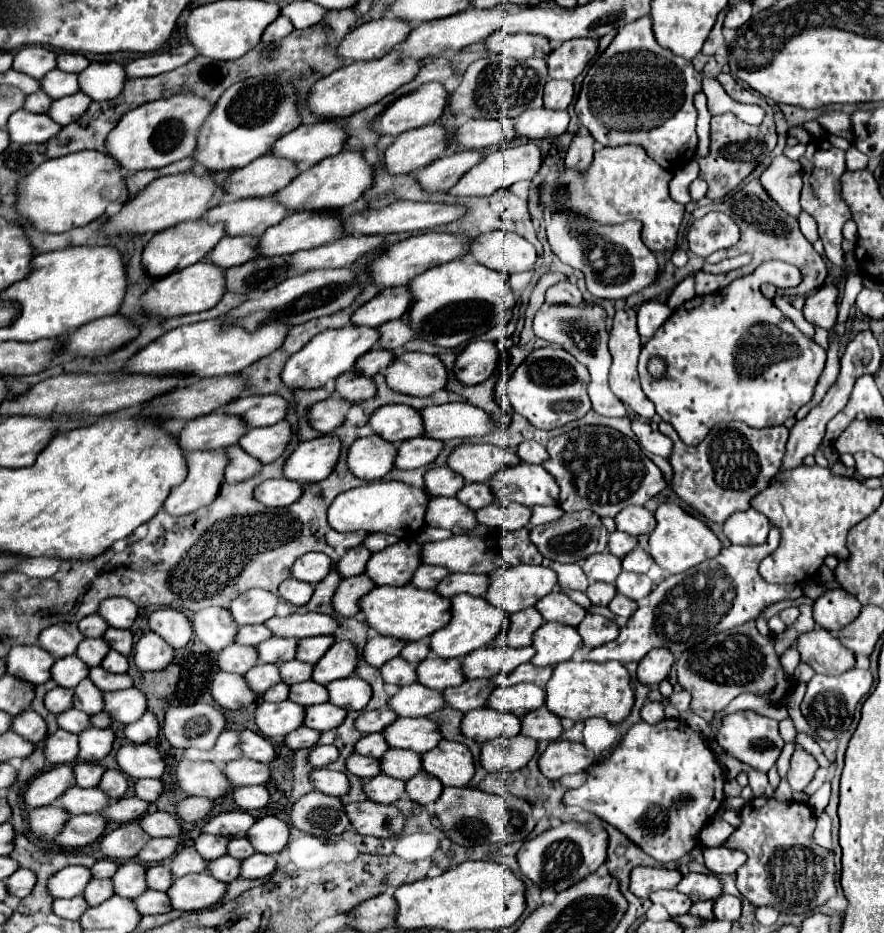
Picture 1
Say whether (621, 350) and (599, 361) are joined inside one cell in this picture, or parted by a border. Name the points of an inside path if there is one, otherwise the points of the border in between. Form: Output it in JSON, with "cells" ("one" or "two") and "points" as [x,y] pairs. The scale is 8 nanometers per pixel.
{"cells":"two","points":[[608,331],[610,335],[608,350],[610,351],[610,356],[612,356],[608,382],[615,397],[623,405],[626,405],[630,413]]}

